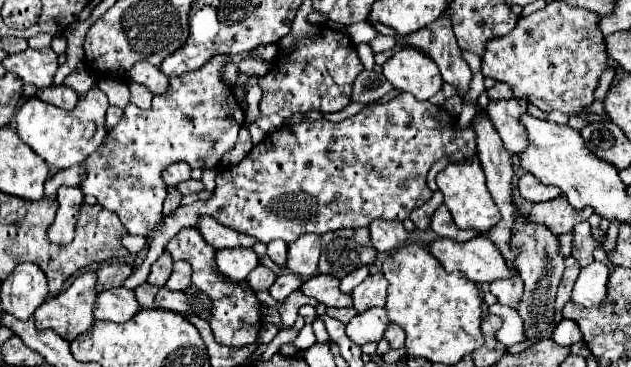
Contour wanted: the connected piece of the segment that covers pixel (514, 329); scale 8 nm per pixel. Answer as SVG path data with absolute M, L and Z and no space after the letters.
M493 304L487 308L491 314L497 314L503 318L503 326L497 332L497 340L503 342L505 346L513 346L517 342L523 340L523 320L519 318L519 314L509 308L509 306L501 306L501 304Z

